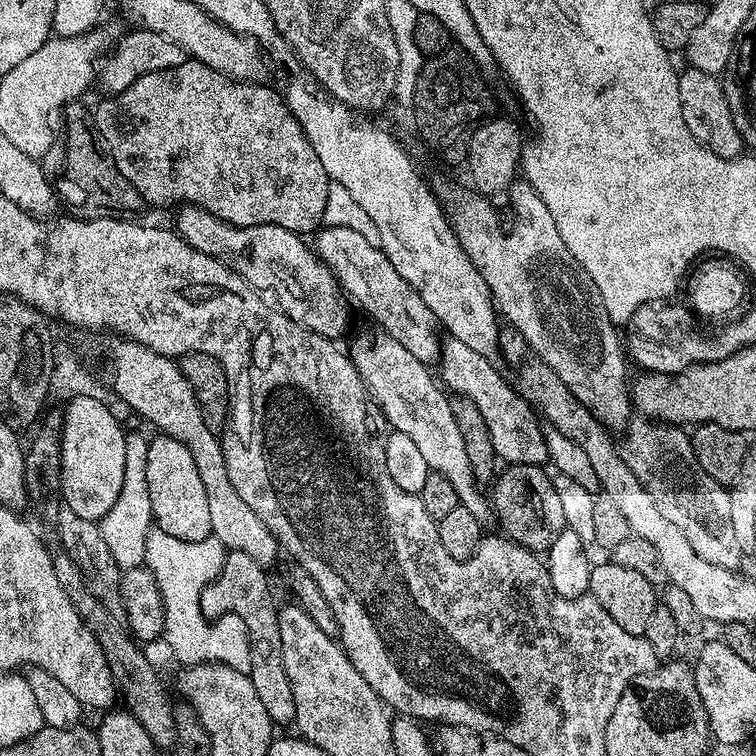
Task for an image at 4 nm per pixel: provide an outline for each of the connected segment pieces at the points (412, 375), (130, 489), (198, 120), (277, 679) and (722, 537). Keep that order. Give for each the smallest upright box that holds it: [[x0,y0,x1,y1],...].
[[350,332,490,522],[98,431,154,569],[94,58,330,234],[200,551,296,725],[622,418,746,569]]

